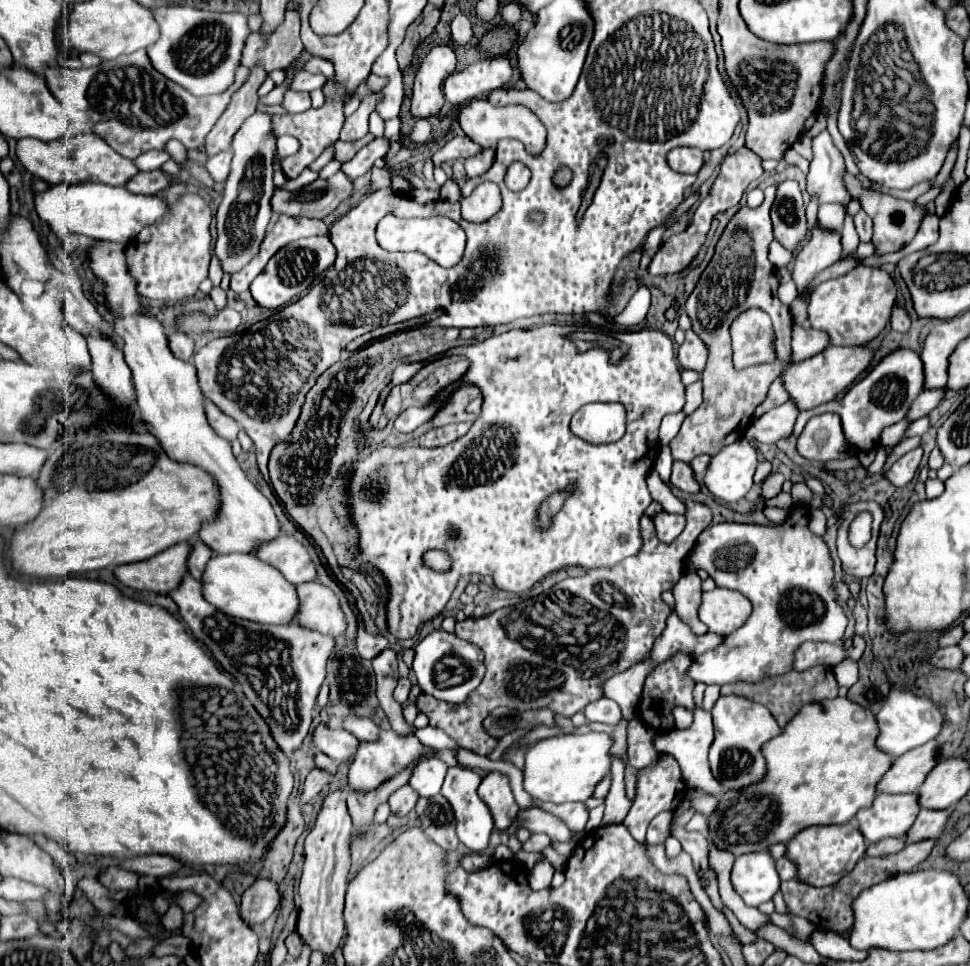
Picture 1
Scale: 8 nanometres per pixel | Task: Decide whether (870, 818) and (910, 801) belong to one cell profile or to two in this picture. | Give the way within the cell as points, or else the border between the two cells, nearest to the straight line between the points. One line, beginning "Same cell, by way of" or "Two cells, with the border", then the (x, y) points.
Same cell, by way of (880, 829)

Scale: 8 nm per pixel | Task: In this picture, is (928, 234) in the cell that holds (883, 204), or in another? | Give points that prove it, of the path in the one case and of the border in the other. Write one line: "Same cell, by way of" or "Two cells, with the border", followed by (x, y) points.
Two cells, with the border (898, 252), (914, 239), (914, 236), (920, 229), (922, 220), (925, 219), (928, 213)

